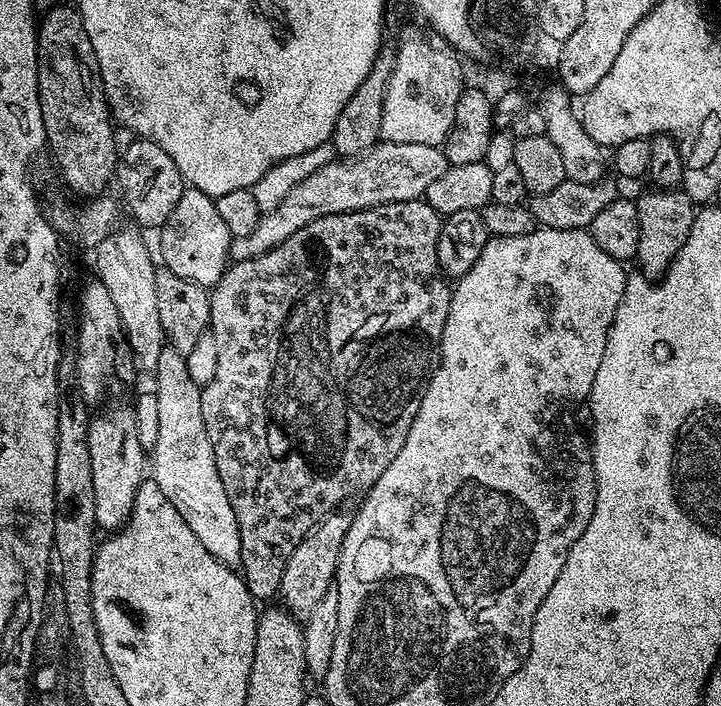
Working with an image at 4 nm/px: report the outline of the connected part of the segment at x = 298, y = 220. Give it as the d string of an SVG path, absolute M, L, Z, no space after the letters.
M380 142L355 158L336 158L333 164L321 163L301 184L290 190L277 208L263 213L258 226L254 226L246 238L233 239L231 259L252 260L255 256L266 254L286 242L290 234L323 216L376 210L384 206L380 204L400 204L403 200L419 201L430 182L442 178L444 171L450 167L450 160L440 151L435 144Z

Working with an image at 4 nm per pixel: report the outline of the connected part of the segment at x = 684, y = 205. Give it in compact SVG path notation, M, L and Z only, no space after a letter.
M651 190L636 200L636 209L640 219L638 250L635 263L640 264L639 271L649 280L656 282L671 268L673 260L690 238L692 223L696 221L694 201L683 190Z

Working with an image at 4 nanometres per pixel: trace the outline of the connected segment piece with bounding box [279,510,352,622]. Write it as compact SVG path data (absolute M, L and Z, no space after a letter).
M337 510L332 515L320 521L311 534L299 544L290 554L290 562L284 571L284 577L280 579L279 595L284 596L283 607L291 612L300 622L308 619L308 615L322 602L322 594L333 587L336 579L336 567L342 550L342 542L352 525L352 516Z

